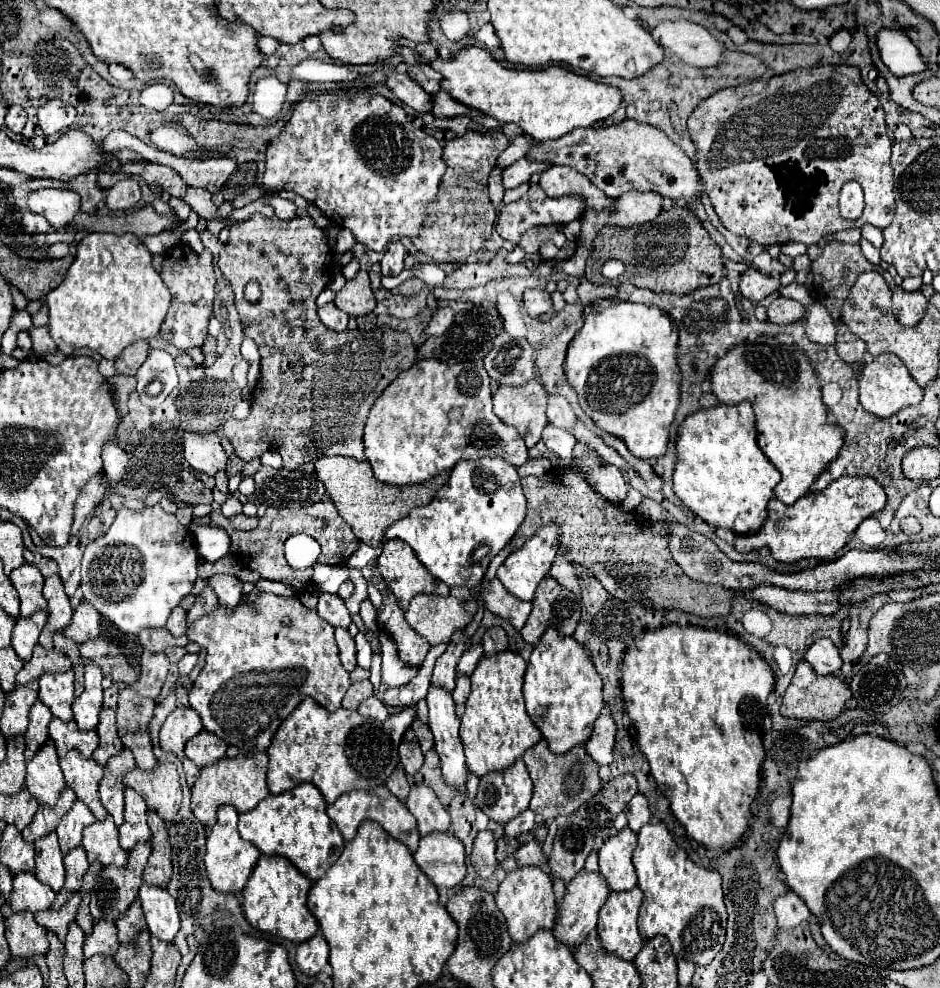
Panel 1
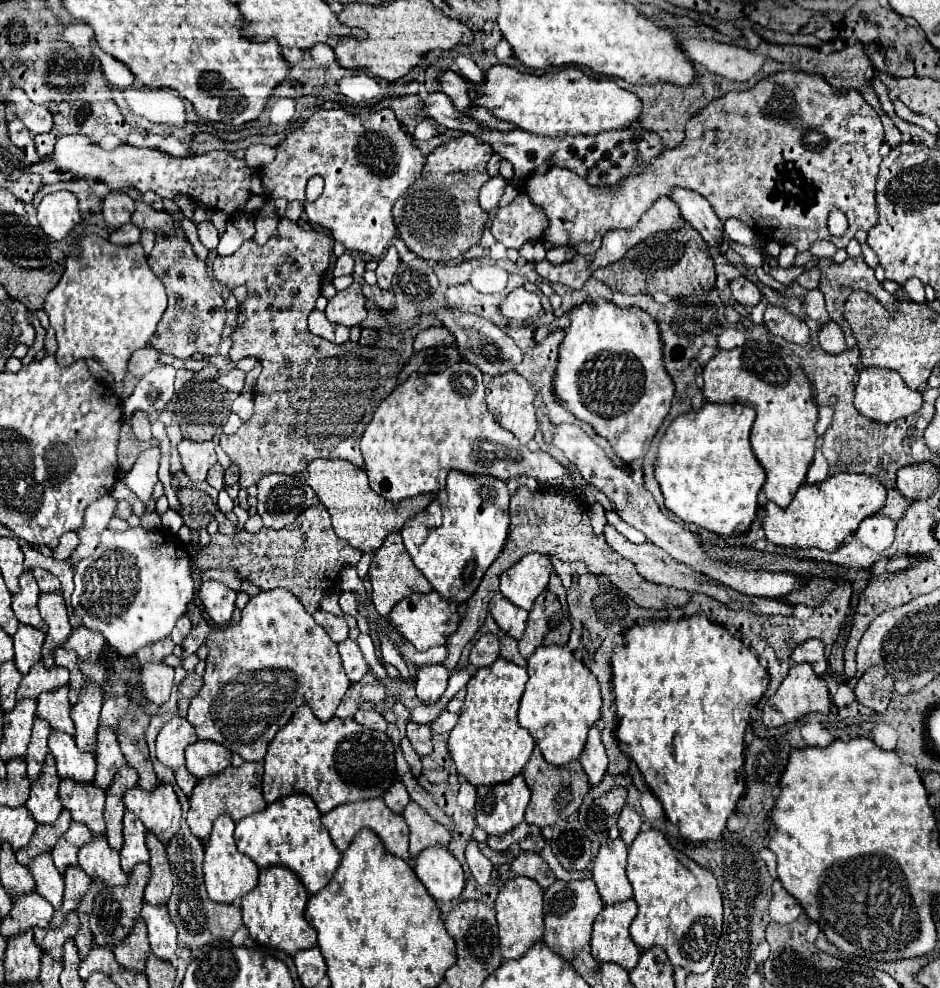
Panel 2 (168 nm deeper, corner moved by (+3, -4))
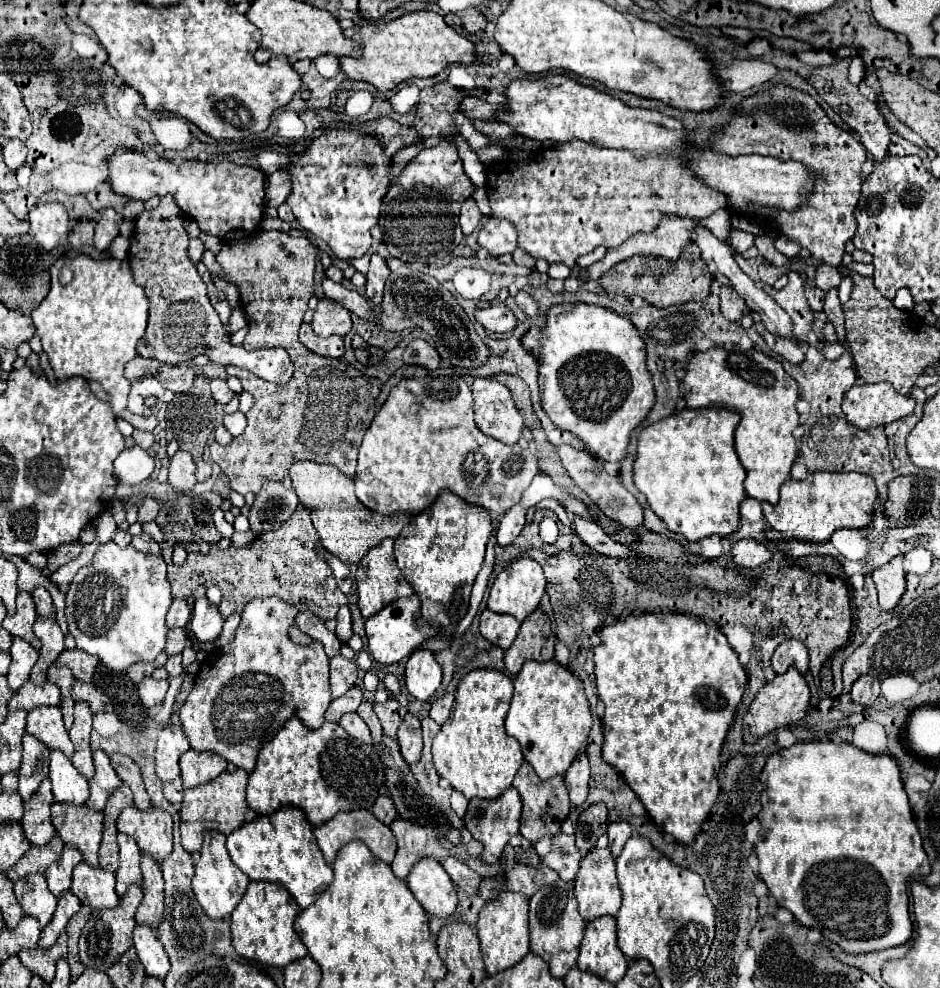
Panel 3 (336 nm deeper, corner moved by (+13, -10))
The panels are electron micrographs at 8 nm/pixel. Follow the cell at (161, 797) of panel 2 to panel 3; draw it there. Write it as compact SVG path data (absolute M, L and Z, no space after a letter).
M128 807L120 813L118 819L118 831L124 835L130 835L142 853L148 853L154 857L154 861L164 861L170 853L172 853L172 817L166 811L158 811L158 809L148 809L148 811L140 811L136 807Z

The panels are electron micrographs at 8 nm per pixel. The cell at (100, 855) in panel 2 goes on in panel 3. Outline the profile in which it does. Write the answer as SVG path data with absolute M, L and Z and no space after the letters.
M86 863L74 867L70 891L82 905L90 905L94 909L114 909L120 903L114 891L114 873L102 867L92 869Z

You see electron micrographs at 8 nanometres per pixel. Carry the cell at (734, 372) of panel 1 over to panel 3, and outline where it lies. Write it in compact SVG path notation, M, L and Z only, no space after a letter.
M710 347L708 351L696 351L692 355L692 359L686 367L684 379L682 379L682 389L684 389L686 405L690 409L722 405L728 409L736 409L740 413L740 423L736 427L734 439L736 439L736 455L738 455L742 467L746 469L746 479L744 479L746 495L754 497L758 501L776 503L780 485L788 479L790 467L798 455L798 441L792 435L792 431L798 427L798 411L796 411L798 385L782 369L780 361L776 361L756 349L742 351L738 347L732 347L732 349Z

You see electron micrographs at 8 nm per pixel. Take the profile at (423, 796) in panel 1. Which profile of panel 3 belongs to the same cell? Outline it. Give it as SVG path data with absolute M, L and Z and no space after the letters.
M396 819L390 825L390 829L398 843L398 851L392 861L392 871L400 879L406 879L414 863L418 863L424 857L446 859L450 855L452 843L440 841L438 833L432 827L420 827L416 823Z

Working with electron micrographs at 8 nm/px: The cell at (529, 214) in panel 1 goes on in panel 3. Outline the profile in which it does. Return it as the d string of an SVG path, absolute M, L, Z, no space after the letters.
M488 217L486 225L478 233L478 245L494 257L512 253L516 249L516 229L504 219Z

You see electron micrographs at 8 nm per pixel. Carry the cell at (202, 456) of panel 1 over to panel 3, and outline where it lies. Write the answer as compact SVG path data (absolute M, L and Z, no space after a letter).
M176 451L170 461L170 485L176 491L190 491L196 485L196 463L188 451Z

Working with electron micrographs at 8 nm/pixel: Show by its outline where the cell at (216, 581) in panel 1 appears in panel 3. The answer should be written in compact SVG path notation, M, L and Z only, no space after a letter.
M206 597L196 599L192 619L190 619L192 635L202 643L214 641L222 633L222 625L224 625L224 619L220 611L216 611L216 605L208 603Z

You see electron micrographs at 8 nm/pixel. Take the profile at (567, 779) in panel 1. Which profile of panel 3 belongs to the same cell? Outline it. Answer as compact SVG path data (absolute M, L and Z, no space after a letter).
M522 763L522 767L518 769L518 773L514 777L514 787L518 789L520 799L522 799L520 835L526 837L528 841L538 841L542 837L556 835L560 831L562 821L570 813L570 799L568 799L568 791L566 791L566 785L564 785L564 777L556 775L556 777L552 777L548 781L542 781L532 771L530 763Z

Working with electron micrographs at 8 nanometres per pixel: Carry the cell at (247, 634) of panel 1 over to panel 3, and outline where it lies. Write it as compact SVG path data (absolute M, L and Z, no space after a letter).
M278 597L252 599L242 611L242 621L234 641L216 651L212 661L200 665L196 685L180 709L180 721L194 751L212 751L250 773L262 745L268 743L290 717L298 715L308 729L322 727L324 713L332 701L328 687L328 655L316 641L308 647L290 641L288 627L294 625L296 615L298 611Z

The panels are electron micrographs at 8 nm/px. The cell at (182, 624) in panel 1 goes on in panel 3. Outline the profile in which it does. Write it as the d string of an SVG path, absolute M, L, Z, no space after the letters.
M170 629L168 631L168 641L166 641L166 655L176 655L182 653L186 647L186 631L184 629Z

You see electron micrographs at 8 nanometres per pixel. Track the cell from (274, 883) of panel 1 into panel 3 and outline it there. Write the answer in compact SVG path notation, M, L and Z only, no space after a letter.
M264 881L250 883L242 901L238 903L238 907L230 917L232 945L236 953L246 959L260 961L272 967L286 967L288 963L306 957L308 951L294 931L294 919L298 913L300 907L294 905L292 897L284 887L276 883L264 883Z

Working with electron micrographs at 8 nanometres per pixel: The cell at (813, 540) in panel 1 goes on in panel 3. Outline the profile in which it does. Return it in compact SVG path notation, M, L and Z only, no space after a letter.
M816 471L802 481L788 479L780 487L780 501L776 505L762 503L762 511L764 519L772 525L772 529L780 531L784 539L824 543L836 529L868 527L874 517L876 495L876 485L870 475Z

